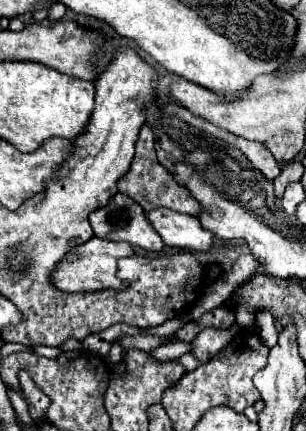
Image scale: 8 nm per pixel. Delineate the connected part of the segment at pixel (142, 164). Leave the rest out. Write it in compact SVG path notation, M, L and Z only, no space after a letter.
M142 126L140 130L140 138L136 142L136 156L132 160L132 166L128 170L128 174L124 174L124 178L120 178L118 182L118 190L128 194L130 198L134 198L144 210L154 210L154 208L170 208L176 212L184 212L184 214L198 214L200 212L200 204L190 196L188 190L184 190L174 178L172 174L168 174L156 160L156 152L154 152L154 134L148 126Z

